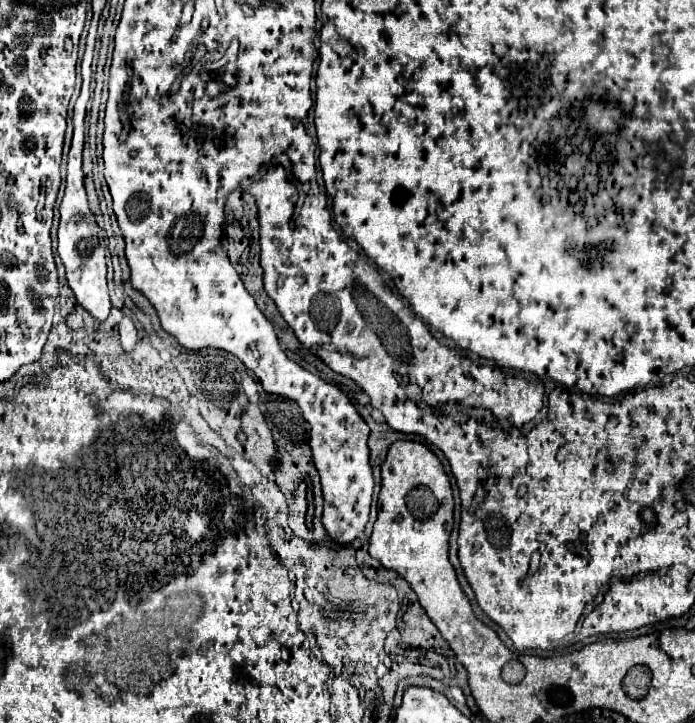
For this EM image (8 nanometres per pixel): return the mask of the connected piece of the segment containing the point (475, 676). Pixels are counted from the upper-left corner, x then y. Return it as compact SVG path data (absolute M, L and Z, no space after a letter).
M397 440L389 446L381 476L379 514L371 534L369 554L411 584L421 606L449 642L457 660L465 666L471 692L483 690L483 694L487 694L487 690L499 682L503 664L516 656L491 628L475 618L471 602L461 590L455 568L449 562L453 494L443 464L425 444Z

